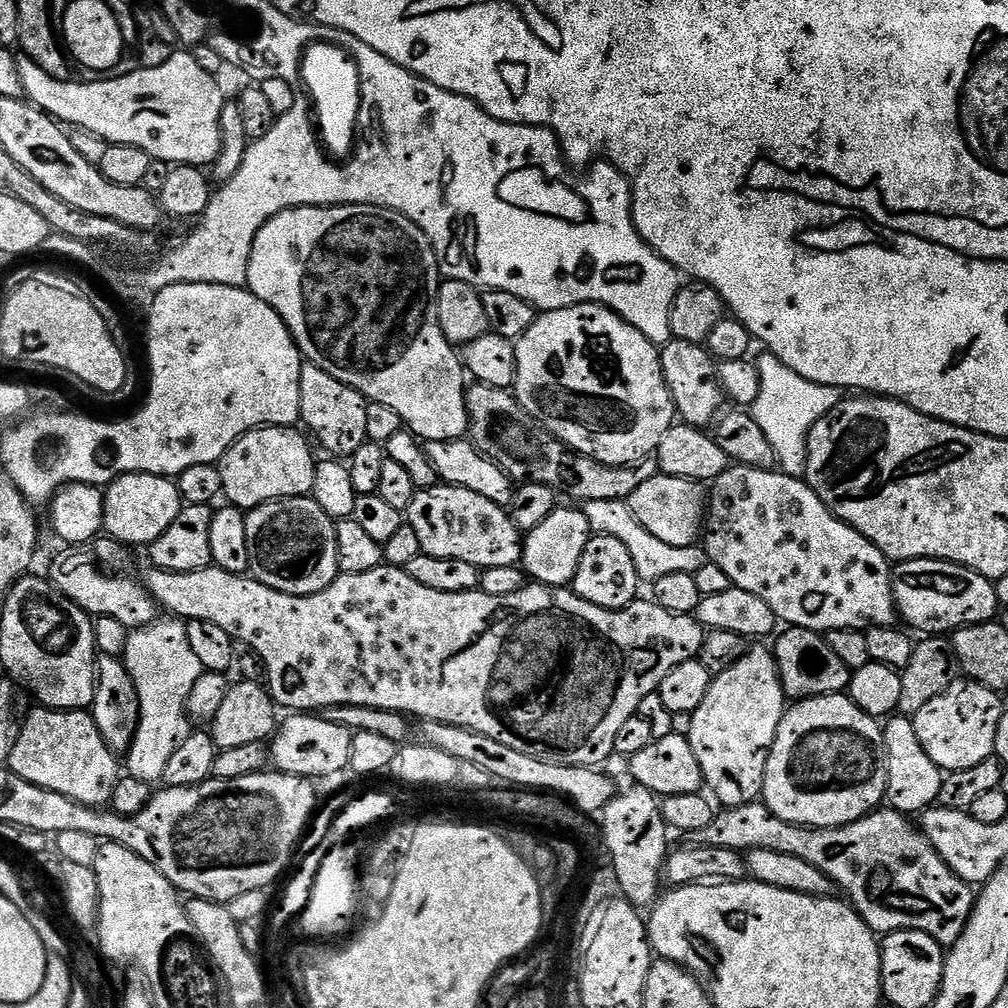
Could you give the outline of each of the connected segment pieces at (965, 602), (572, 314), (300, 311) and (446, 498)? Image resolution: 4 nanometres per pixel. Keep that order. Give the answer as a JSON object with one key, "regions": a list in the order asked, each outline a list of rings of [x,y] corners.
{"regions":[[[[902,560],[892,568],[892,597],[901,621],[909,624],[909,629],[917,628],[920,634],[951,634],[957,628],[968,624],[987,624],[997,619],[1001,611],[1000,599],[996,596],[996,586],[982,574],[970,570],[964,564],[949,560]]],[[[575,304],[562,310],[540,312],[536,321],[526,330],[526,334],[522,334],[519,340],[515,341],[515,346],[516,383],[514,395],[516,401],[522,406],[522,410],[526,410],[526,414],[533,416],[539,424],[544,425],[546,431],[558,437],[573,452],[580,452],[583,456],[597,460],[600,464],[613,464],[615,468],[635,466],[639,460],[647,460],[655,453],[662,438],[666,438],[666,430],[670,430],[672,425],[677,423],[676,404],[672,401],[672,395],[664,377],[660,361],[660,348],[653,341],[648,340],[646,334],[642,334],[634,326],[630,326],[617,312],[611,312],[603,304]]],[[[337,204],[335,206],[301,206],[288,208],[264,221],[258,230],[248,254],[249,292],[262,302],[266,302],[282,318],[288,327],[289,334],[296,341],[303,359],[309,364],[322,366],[326,374],[334,374],[338,382],[346,382],[354,390],[358,390],[364,399],[382,406],[390,406],[400,415],[403,427],[421,441],[459,440],[468,431],[468,397],[466,395],[466,369],[458,355],[457,349],[442,334],[442,326],[438,322],[438,290],[441,282],[440,264],[436,261],[436,252],[426,234],[410,218],[392,208],[383,208],[380,204]]],[[[437,483],[435,487],[417,491],[406,513],[406,522],[418,534],[420,551],[434,558],[459,558],[470,566],[493,568],[517,566],[524,555],[524,541],[518,526],[514,526],[503,504],[490,502],[474,490],[453,484]]]]}

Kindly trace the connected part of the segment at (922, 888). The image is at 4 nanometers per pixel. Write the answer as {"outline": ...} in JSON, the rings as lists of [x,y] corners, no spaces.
{"outline":[[[762,802],[743,804],[737,808],[724,808],[713,815],[710,826],[706,830],[691,833],[690,840],[695,846],[719,846],[721,850],[750,853],[754,850],[774,850],[778,854],[794,854],[794,858],[802,858],[802,862],[810,862],[810,866],[818,866],[822,874],[832,880],[837,889],[845,892],[856,913],[877,934],[901,932],[902,930],[918,930],[922,934],[930,934],[941,946],[951,946],[958,942],[962,930],[972,913],[977,893],[973,885],[968,884],[948,866],[930,846],[930,842],[915,823],[912,824],[907,815],[896,811],[891,806],[881,807],[868,813],[860,820],[844,824],[841,828],[805,828],[802,824],[791,824],[775,816]]]}

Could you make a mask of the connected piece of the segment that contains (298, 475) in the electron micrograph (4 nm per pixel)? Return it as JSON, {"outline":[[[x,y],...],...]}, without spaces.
{"outline":[[[269,426],[247,432],[233,442],[228,447],[228,452],[218,461],[224,487],[223,499],[231,507],[251,510],[257,508],[259,504],[269,504],[271,500],[286,500],[290,496],[308,496],[314,486],[314,474],[318,463],[317,457],[312,457],[311,447],[313,448],[313,445],[309,437],[296,426]]]}

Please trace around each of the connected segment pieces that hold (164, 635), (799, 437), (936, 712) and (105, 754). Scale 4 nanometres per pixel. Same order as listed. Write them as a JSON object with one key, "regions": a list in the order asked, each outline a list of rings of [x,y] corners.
{"regions":[[[[160,618],[155,624],[129,631],[122,659],[138,690],[140,725],[136,734],[148,747],[129,748],[126,759],[135,776],[152,786],[155,780],[163,781],[172,749],[182,746],[185,738],[194,731],[187,712],[187,699],[205,671],[190,646],[187,627],[176,618]]],[[[764,354],[761,360],[757,359],[755,366],[760,375],[760,389],[758,398],[751,406],[751,414],[758,422],[758,427],[765,432],[770,446],[774,446],[779,471],[786,476],[803,477],[808,461],[810,430],[814,430],[816,423],[840,404],[841,389],[810,382],[771,354]]],[[[956,679],[950,690],[938,694],[934,702],[922,706],[922,710],[911,717],[918,742],[922,742],[922,750],[926,750],[926,754],[930,754],[932,761],[945,773],[978,766],[978,762],[994,754],[994,734],[998,734],[998,722],[1006,711],[1005,705],[1000,705],[1000,700],[1001,693],[974,680]]],[[[36,706],[36,709],[23,717],[16,734],[16,745],[12,748],[10,770],[26,782],[34,786],[42,786],[46,790],[54,790],[66,798],[74,798],[74,802],[82,802],[91,808],[103,809],[111,805],[116,782],[122,775],[122,769],[116,765],[117,753],[109,748],[102,738],[98,726],[91,715],[84,710],[61,710]]]]}

